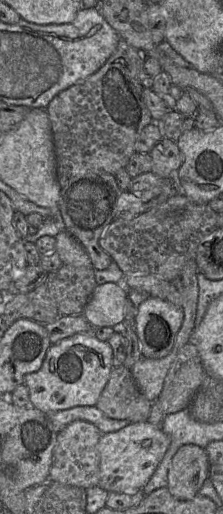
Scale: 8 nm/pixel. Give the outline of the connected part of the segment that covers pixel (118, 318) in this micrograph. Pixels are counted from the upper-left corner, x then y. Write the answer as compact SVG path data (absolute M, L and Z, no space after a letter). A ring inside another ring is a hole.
M118 284L96 286L82 316L94 328L114 327L125 318L127 293Z

